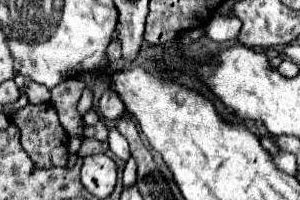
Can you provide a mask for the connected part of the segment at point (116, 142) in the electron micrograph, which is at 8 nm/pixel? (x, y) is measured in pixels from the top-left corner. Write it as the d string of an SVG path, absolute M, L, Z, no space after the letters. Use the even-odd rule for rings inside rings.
M109 127L109 137L107 137L107 143L109 143L109 149L119 157L119 159L127 159L131 153L129 153L129 145L127 141L121 137L121 133L115 129L115 127Z

